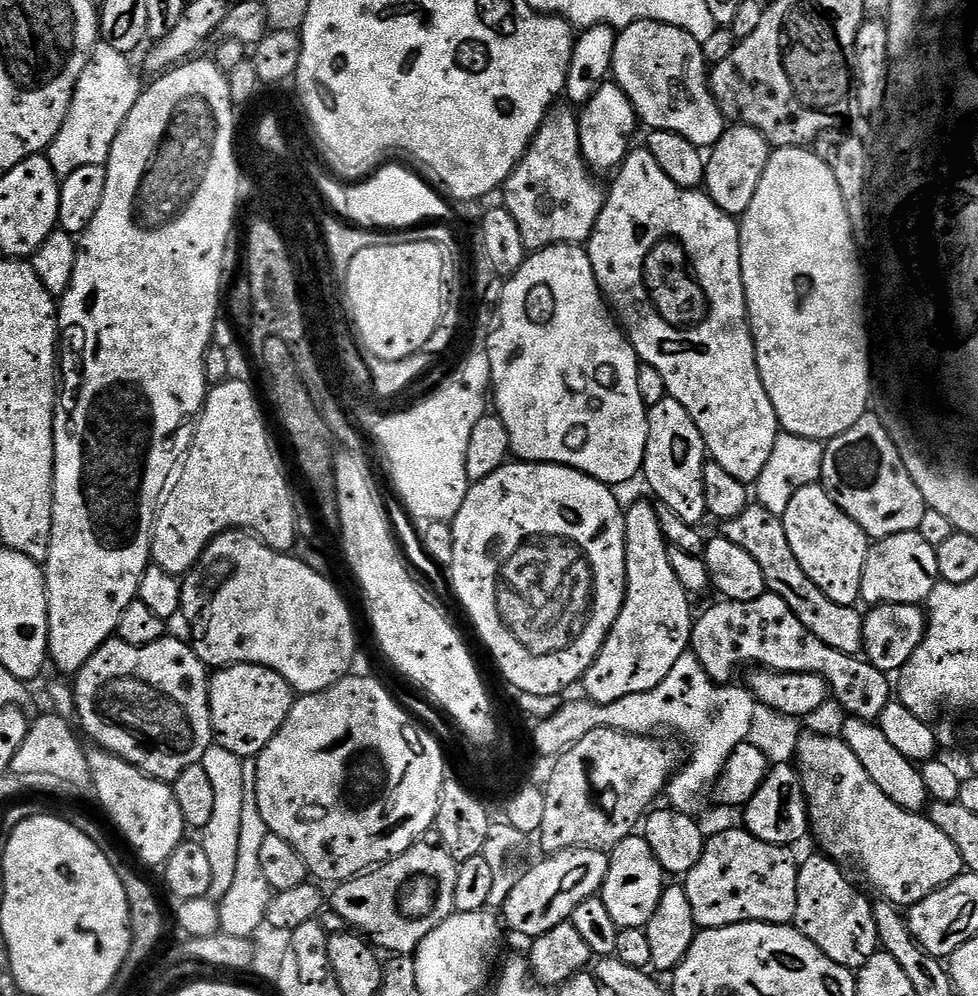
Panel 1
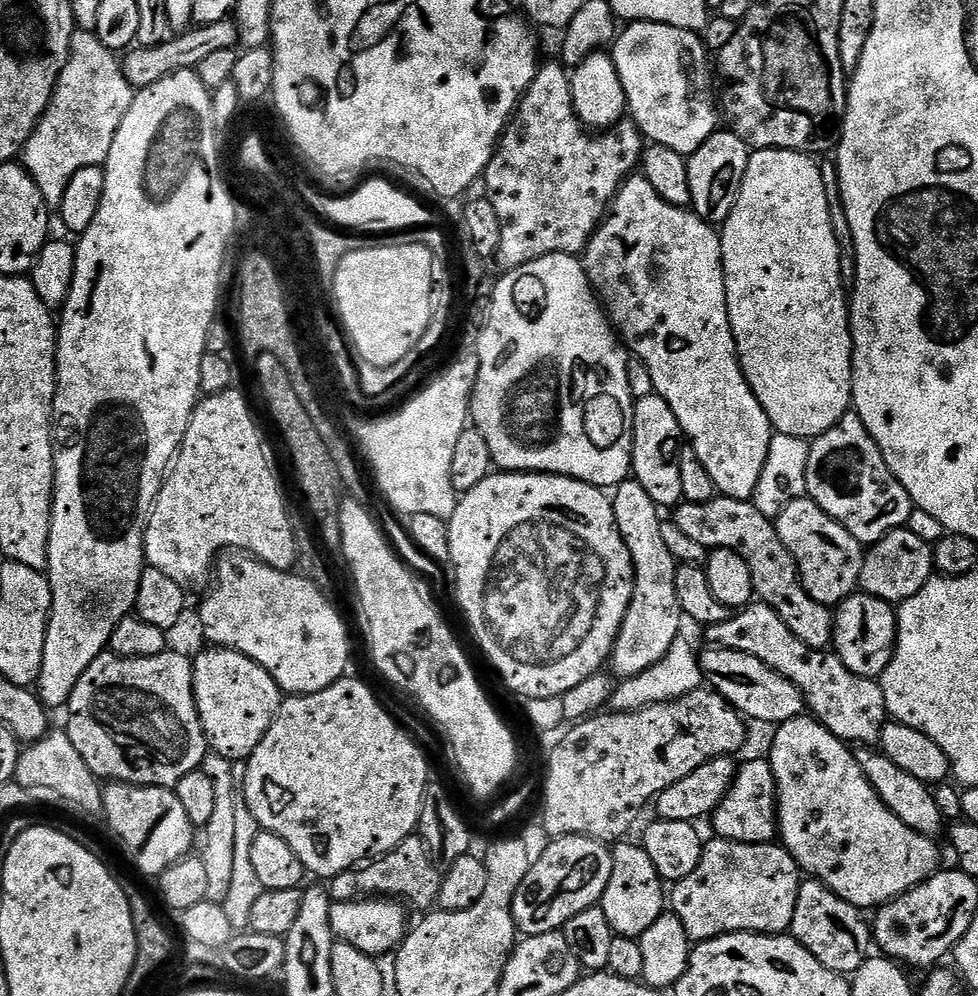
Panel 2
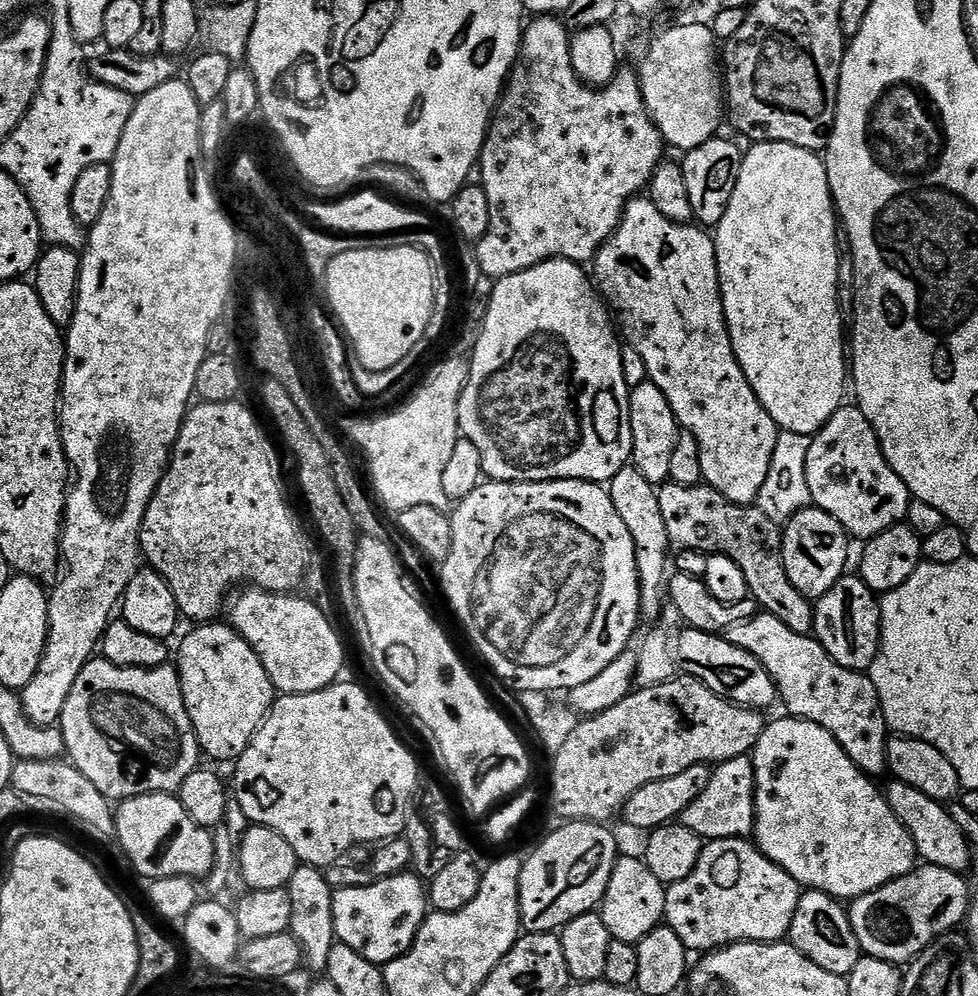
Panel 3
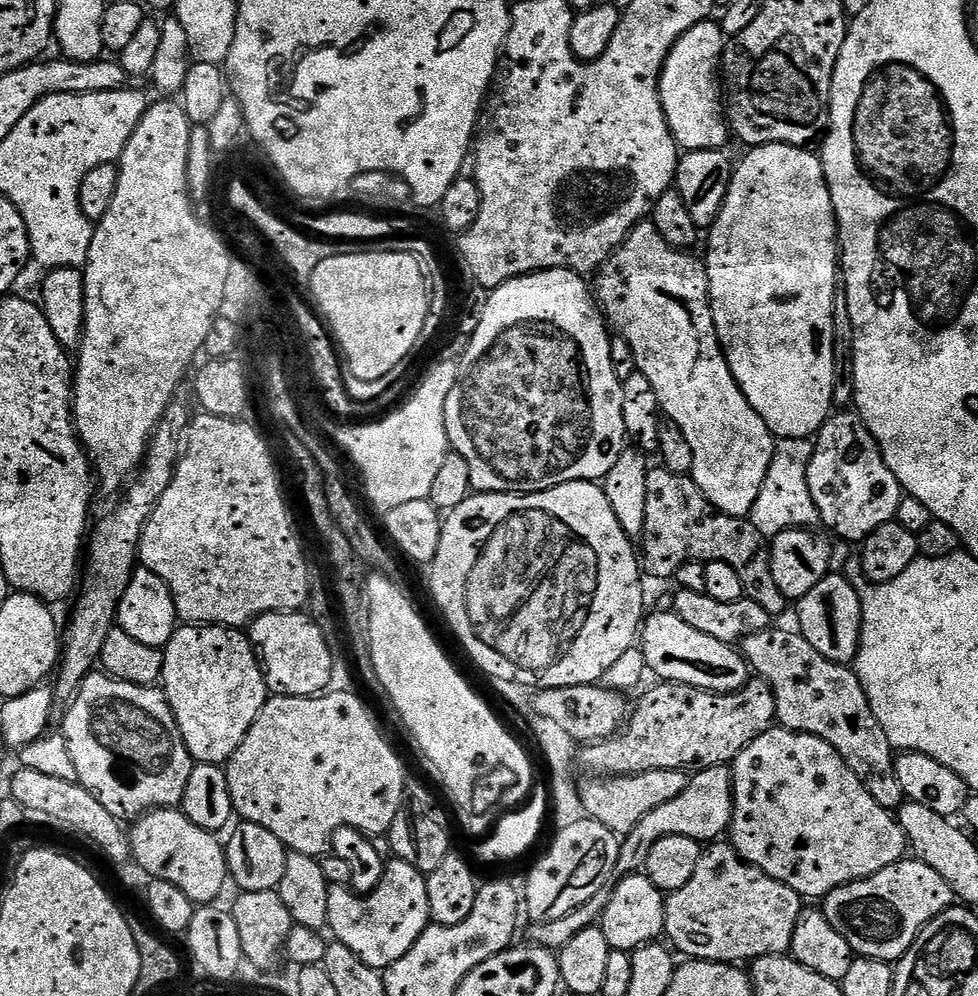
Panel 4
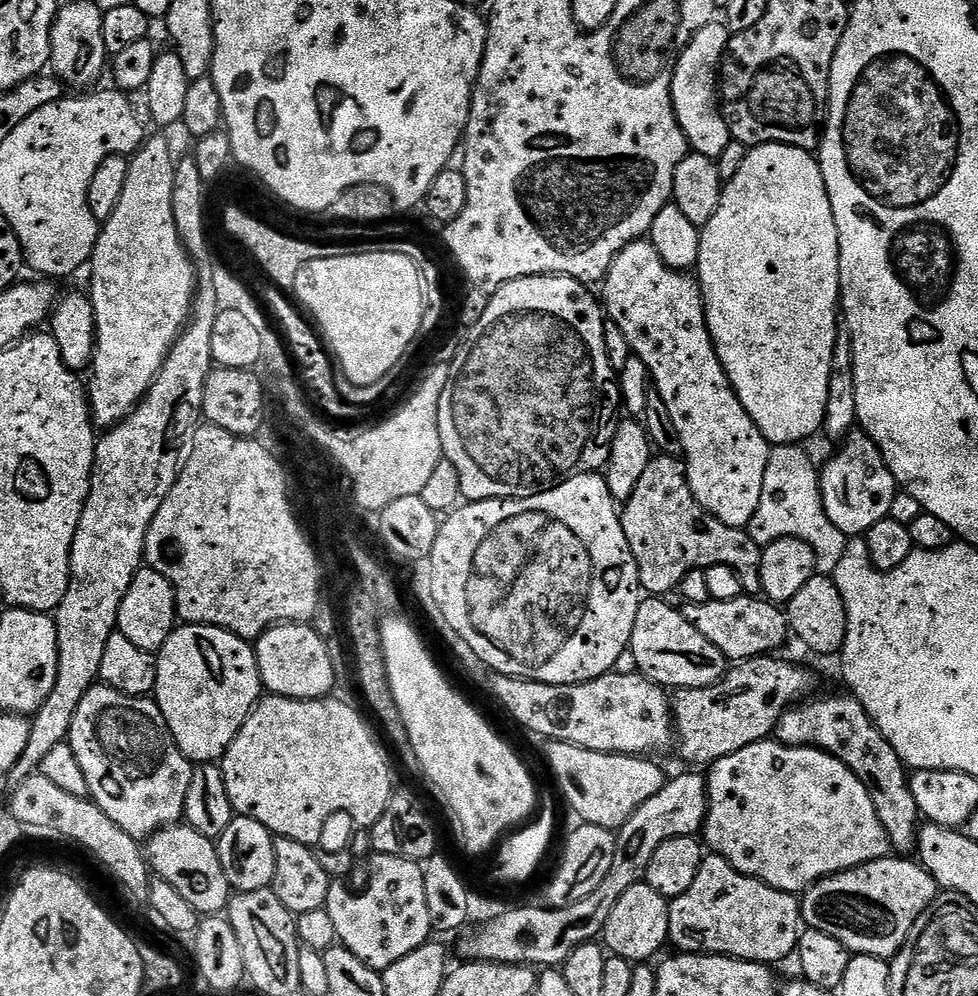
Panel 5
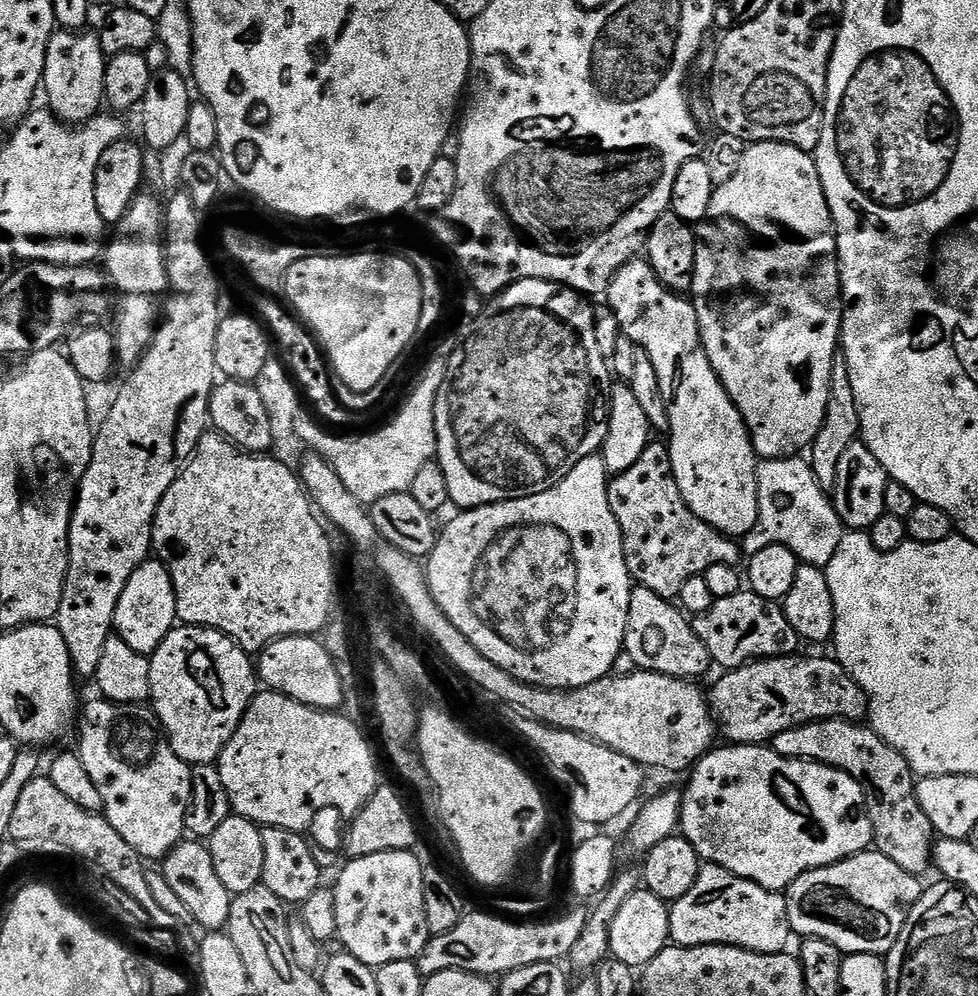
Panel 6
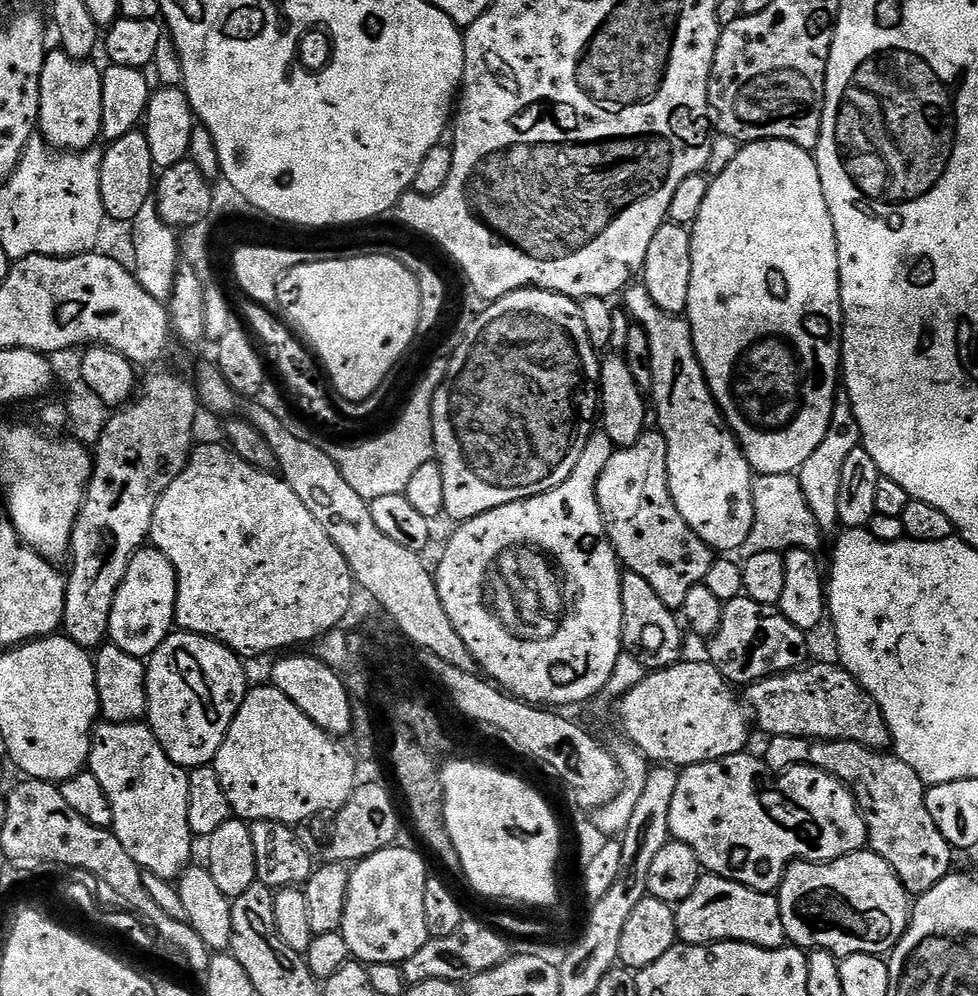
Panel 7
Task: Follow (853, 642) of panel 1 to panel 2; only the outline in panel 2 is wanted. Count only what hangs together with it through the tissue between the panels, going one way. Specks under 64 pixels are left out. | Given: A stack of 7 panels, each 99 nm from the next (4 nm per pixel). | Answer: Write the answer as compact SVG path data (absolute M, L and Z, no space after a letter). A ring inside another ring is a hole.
M717 495L716 499L705 504L702 502L681 503L675 509L674 515L676 515L674 523L678 526L678 530L682 530L687 536L694 538L694 542L702 542L702 546L709 550L714 548L734 550L734 554L741 556L750 566L750 578L754 582L755 595L763 603L769 604L779 614L780 620L786 622L786 626L790 626L790 630L794 630L794 634L798 638L802 638L802 642L806 642L806 646L824 650L833 643L833 609L822 602L814 602L814 598L810 598L810 594L804 589L804 583L800 581L800 571L796 569L796 563L790 550L784 548L773 517L762 514L762 510L758 510L755 504L747 500L735 500L721 495Z

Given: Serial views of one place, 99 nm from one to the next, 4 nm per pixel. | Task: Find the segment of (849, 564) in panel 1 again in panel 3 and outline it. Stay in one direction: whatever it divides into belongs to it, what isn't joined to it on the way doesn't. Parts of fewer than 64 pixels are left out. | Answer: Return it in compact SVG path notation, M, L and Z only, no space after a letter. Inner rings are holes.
M804 508L797 516L793 516L782 528L780 553L784 559L786 578L798 590L813 602L820 599L834 582L838 582L846 574L844 568L848 564L848 543L850 537L836 519L826 514L821 508Z

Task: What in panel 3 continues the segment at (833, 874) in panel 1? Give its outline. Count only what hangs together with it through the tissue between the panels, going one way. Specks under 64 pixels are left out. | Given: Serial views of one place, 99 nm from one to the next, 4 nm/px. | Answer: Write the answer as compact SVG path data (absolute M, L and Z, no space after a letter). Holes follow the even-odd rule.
M808 890L801 895L787 939L803 956L810 958L814 966L822 966L822 970L830 970L830 974L846 978L862 959L860 943L850 926L847 907L825 892Z

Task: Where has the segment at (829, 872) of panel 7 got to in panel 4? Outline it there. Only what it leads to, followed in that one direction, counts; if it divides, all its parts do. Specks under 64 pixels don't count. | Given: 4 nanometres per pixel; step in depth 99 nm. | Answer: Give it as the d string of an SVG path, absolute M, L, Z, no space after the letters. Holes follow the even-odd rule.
M905 858L870 878L850 882L823 897L822 911L830 926L850 942L857 957L895 962L910 950L924 927L953 904L950 886L938 870L918 859Z

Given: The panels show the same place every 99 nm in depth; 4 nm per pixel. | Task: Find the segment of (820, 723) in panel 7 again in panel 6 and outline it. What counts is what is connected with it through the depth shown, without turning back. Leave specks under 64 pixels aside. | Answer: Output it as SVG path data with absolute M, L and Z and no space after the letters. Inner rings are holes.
M775 656L769 660L753 660L741 668L733 668L723 673L724 677L707 693L708 707L718 725L721 737L725 736L728 744L762 744L767 745L782 730L794 730L804 724L813 724L819 720L854 720L863 721L868 715L868 699L850 678L840 661L835 658L827 660L824 656Z

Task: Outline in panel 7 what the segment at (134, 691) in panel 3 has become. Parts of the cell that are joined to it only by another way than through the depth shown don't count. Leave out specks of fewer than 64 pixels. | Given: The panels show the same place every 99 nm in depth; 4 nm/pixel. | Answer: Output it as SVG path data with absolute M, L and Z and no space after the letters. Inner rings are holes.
M144 722L134 724L97 723L92 730L92 749L88 755L87 767L94 774L94 778L98 778L98 782L102 782L102 790L106 790L106 798L110 798L110 810L114 810L114 822L112 823L111 831L115 832L118 842L122 842L123 848L126 849L126 854L130 854L130 858L134 858L134 862L138 862L138 866L143 871L150 874L158 874L158 878L163 880L179 881L184 869L189 867L191 860L188 859L192 856L192 843L194 843L194 837L190 830L190 818L188 817L188 772L183 768L179 768L168 757L166 750L162 750L156 735L152 733L151 728Z

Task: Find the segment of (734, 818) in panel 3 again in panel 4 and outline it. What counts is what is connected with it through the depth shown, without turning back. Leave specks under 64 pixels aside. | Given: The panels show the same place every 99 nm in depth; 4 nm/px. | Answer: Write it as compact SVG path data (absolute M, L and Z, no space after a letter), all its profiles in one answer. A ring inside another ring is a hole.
M719 764L713 768L699 769L689 779L686 790L678 794L678 798L670 798L658 810L650 810L634 830L630 830L627 836L620 842L620 853L616 863L615 875L623 878L635 876L641 871L650 858L650 850L658 838L667 836L681 836L682 838L694 838L701 842L716 842L720 836L732 827L732 773L725 765Z

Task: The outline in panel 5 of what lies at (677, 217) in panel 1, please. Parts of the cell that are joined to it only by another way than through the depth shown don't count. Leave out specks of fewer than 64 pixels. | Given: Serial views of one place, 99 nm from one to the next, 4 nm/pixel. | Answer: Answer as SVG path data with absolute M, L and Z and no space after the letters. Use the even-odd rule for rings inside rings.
M641 238L625 246L618 258L614 258L602 281L603 288L602 307L607 319L613 320L622 334L626 334L626 342L632 347L634 355L648 367L654 390L662 402L666 402L666 410L670 418L674 418L674 426L678 426L692 497L705 512L726 522L726 526L747 529L758 510L758 502L762 502L762 478L766 478L766 462L772 448L750 414L746 414L732 383L728 381L708 329L704 296L697 277L670 267L662 254L658 254L647 239Z

